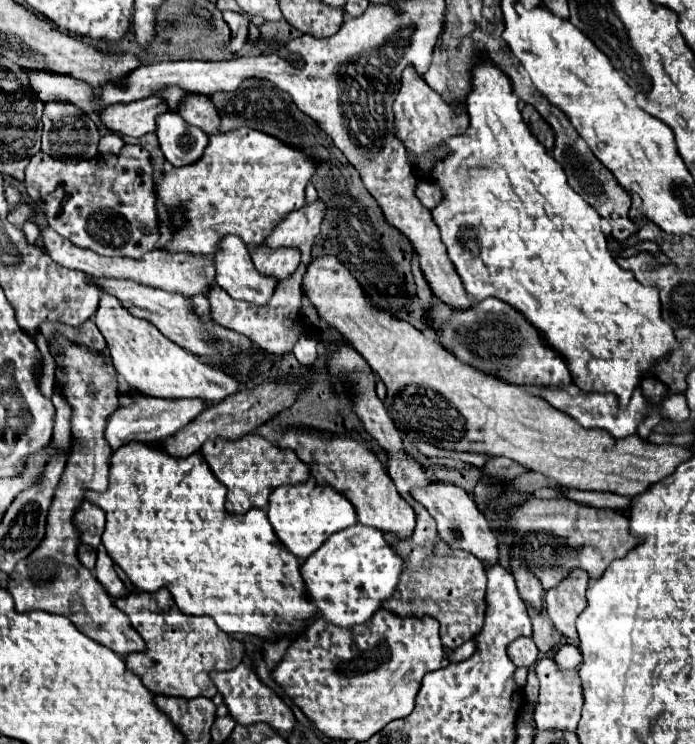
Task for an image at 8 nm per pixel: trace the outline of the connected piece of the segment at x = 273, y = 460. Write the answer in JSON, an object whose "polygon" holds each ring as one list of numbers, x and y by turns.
{"polygon":[[247,435,247,437,241,437,237,441,205,441,205,445,201,447,201,453,205,455,211,471,215,473,215,477,227,485,227,503,225,503,225,509,229,513,247,513,251,507,259,507,259,509,265,509,267,507,267,499,269,499,269,493,279,487,279,485,285,485,285,483,305,483,311,479,311,473,309,473,309,467,289,449,281,449,277,445,273,445,271,441,267,441,265,437,261,435]]}

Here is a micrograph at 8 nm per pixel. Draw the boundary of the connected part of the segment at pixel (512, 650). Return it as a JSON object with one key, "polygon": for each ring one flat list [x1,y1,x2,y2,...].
{"polygon":[[519,637,509,643,507,655,517,667,531,667,539,657,539,649,531,637]]}

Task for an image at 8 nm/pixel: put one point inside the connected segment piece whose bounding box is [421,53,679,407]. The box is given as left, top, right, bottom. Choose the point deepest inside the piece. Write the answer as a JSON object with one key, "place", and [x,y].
{"place":[513,227]}

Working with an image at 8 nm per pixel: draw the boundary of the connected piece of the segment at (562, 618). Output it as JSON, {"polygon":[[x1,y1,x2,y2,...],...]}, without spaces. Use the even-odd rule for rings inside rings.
{"polygon":[[573,569,571,577,567,577,561,585,553,587,545,593,545,609,557,631,561,631,567,639,577,641,575,619,585,609,585,591,587,591,589,577,581,569],[565,583,571,583,565,587]]}

